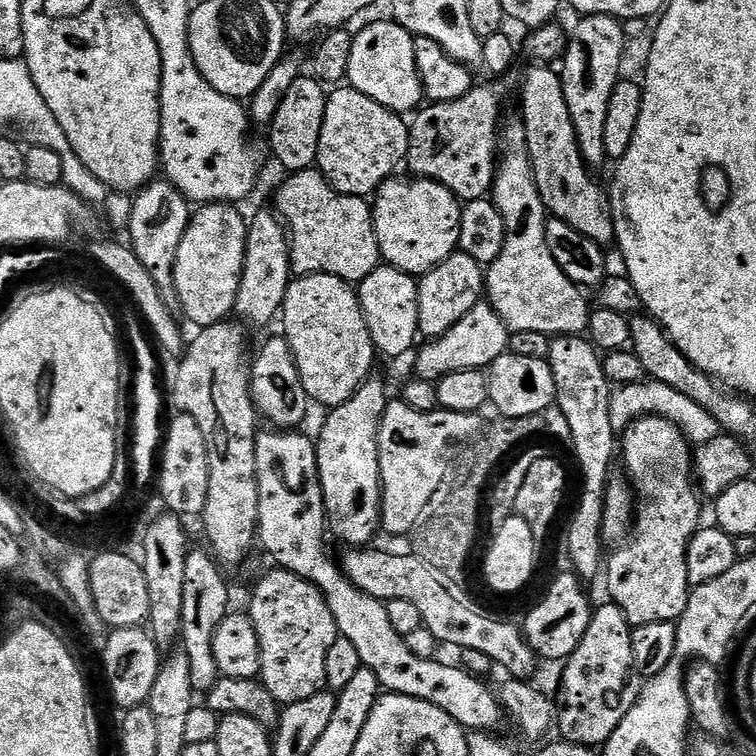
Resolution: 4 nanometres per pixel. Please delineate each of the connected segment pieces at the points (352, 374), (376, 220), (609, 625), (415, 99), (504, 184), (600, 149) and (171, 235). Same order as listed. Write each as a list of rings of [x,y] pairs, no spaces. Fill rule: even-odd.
[[[330,274],[301,276],[289,283],[282,309],[283,316],[282,335],[288,341],[292,351],[292,357],[304,387],[305,397],[309,401],[317,400],[318,403],[325,404],[325,409],[328,410],[334,409],[342,402],[350,399],[356,389],[368,379],[373,371],[372,363],[378,360],[376,347],[372,344],[372,335],[360,309],[357,289],[342,278]]]
[[[389,178],[376,189],[370,204],[372,225],[383,263],[419,278],[459,249],[462,204],[437,180],[396,179]]]
[[[605,602],[593,611],[582,642],[563,665],[564,677],[560,680],[560,708],[558,704],[554,724],[567,743],[603,745],[635,704],[637,693],[628,692],[628,676],[633,675],[632,629],[617,604]]]
[[[391,18],[376,20],[353,35],[346,80],[366,98],[374,98],[374,102],[397,114],[415,113],[425,99],[424,84],[416,70],[416,40]]]
[[[516,118],[509,124],[507,121],[500,129],[496,180],[492,183],[490,196],[498,214],[502,214],[502,222],[506,226],[508,235],[502,246],[502,254],[498,254],[496,261],[486,268],[486,300],[492,303],[492,308],[496,311],[493,313],[504,323],[505,329],[513,333],[536,331],[549,338],[587,333],[590,307],[588,308],[587,302],[584,301],[585,293],[573,280],[566,278],[558,262],[554,262],[554,254],[550,254],[550,246],[546,246],[546,226],[550,216],[538,194],[538,186],[534,182],[523,119]]]
[[[584,16],[581,24],[577,26],[576,33],[571,33],[567,41],[562,65],[564,69],[559,69],[561,86],[564,87],[566,106],[569,108],[570,118],[574,122],[576,140],[579,142],[580,153],[584,156],[584,161],[590,166],[605,163],[605,142],[603,141],[603,131],[606,126],[606,106],[610,106],[610,94],[614,86],[621,79],[620,63],[624,60],[624,28],[621,21],[612,16]]]
[[[164,178],[153,179],[152,183],[139,189],[131,201],[131,211],[126,216],[129,236],[127,239],[130,241],[130,247],[142,262],[142,266],[146,266],[150,278],[154,278],[160,297],[169,306],[177,303],[176,294],[173,291],[172,263],[176,260],[180,239],[188,229],[189,219],[189,201],[185,200],[180,191]]]

